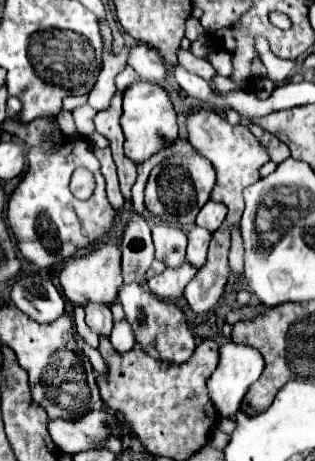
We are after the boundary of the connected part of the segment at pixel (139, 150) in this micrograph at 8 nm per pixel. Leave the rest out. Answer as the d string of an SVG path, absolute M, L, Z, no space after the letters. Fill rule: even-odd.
M137 81L123 93L121 127L125 133L127 157L131 157L131 161L135 161L137 165L179 137L177 113L169 93L161 85L155 85L149 81Z

